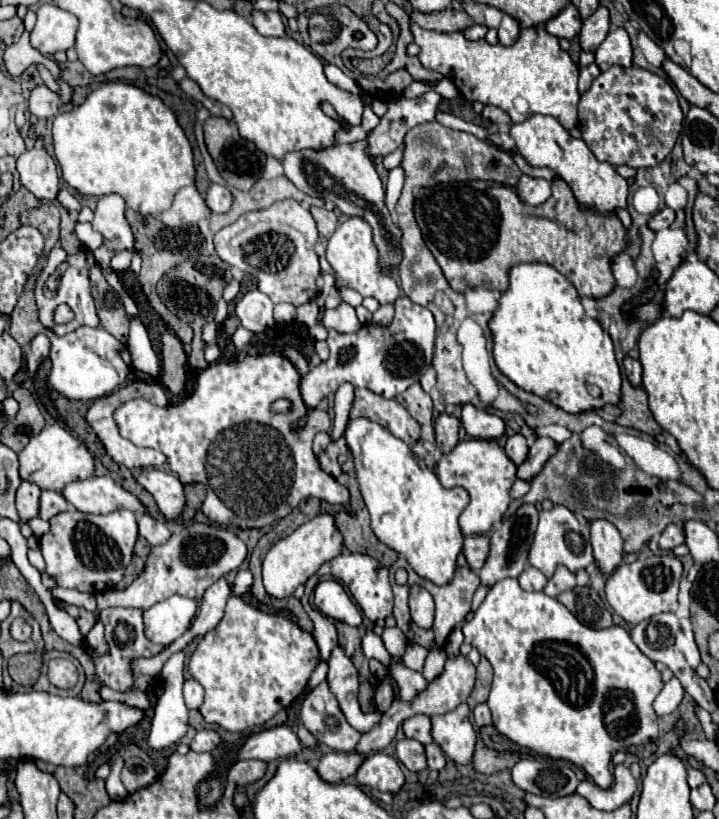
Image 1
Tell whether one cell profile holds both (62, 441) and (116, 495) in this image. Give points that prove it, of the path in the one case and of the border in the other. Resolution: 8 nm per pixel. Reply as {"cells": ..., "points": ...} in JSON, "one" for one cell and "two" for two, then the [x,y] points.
{"cells":"two","points":[[63,492],[64,488],[68,484],[71,484],[73,481],[86,480],[86,478],[91,478],[94,474]]}

